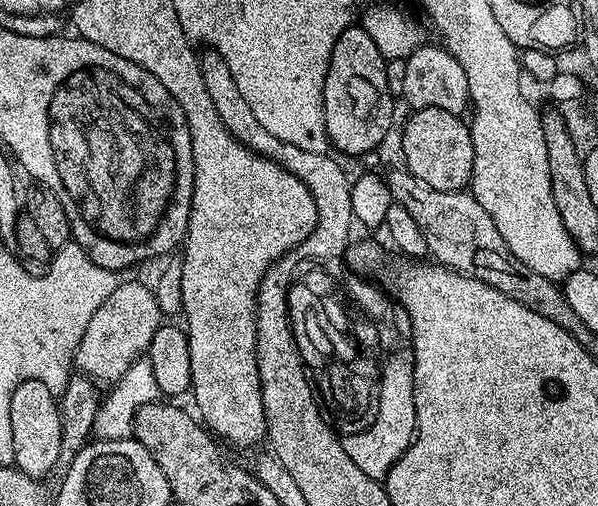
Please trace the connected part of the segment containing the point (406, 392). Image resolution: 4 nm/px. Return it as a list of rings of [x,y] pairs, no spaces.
[[[403,351],[397,353],[385,364],[385,374],[382,385],[382,411],[378,417],[378,433],[372,431],[364,437],[355,432],[354,439],[342,443],[348,447],[348,457],[354,457],[354,464],[364,475],[374,480],[385,480],[387,471],[402,457],[417,434],[418,408],[415,401],[415,353]]]

